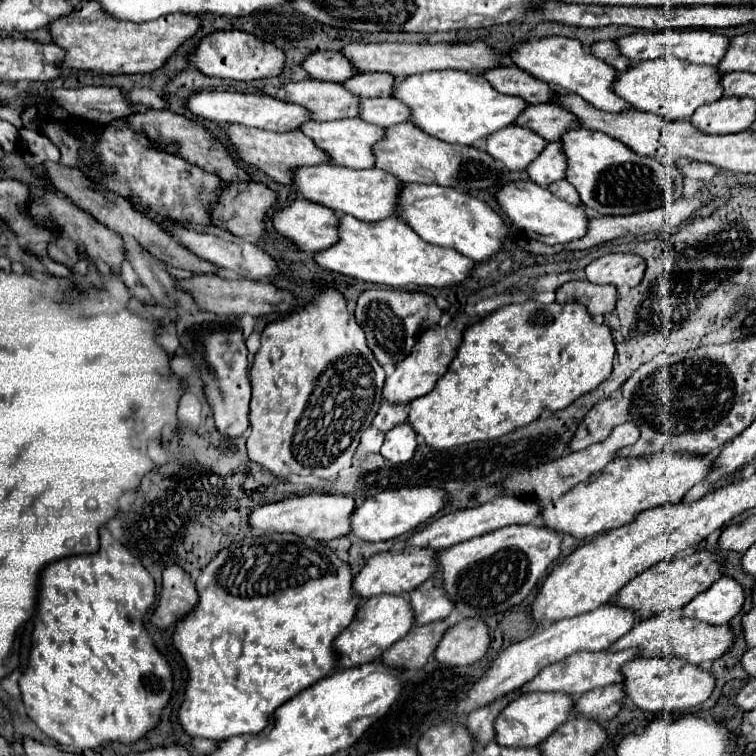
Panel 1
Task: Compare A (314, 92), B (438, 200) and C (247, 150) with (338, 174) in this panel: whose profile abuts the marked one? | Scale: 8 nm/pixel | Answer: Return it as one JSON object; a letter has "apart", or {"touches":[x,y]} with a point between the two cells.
{"A":"apart","B":{"touches":[399,200]},"C":{"touches":[304,166]}}

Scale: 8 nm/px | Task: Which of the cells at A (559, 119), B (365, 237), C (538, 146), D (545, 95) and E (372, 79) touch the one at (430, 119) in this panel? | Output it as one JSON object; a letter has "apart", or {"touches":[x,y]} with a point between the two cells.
{"A":{"touches":[521,113]},"B":"apart","C":{"touches":[499,129]},"D":{"touches":[502,92]},"E":{"touches":[393,87]}}

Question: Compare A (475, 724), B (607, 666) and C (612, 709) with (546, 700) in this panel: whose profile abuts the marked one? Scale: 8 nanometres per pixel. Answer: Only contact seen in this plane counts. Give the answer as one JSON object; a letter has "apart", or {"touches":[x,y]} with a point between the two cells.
{"A":{"touches":[501,712]},"B":{"touches":[551,691]},"C":{"touches":[574,705]}}

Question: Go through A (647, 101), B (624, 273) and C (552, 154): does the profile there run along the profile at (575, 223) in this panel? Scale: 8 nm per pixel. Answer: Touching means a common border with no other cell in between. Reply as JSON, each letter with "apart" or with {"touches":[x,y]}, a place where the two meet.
{"A":"apart","B":"apart","C":{"touches":[538,184]}}

